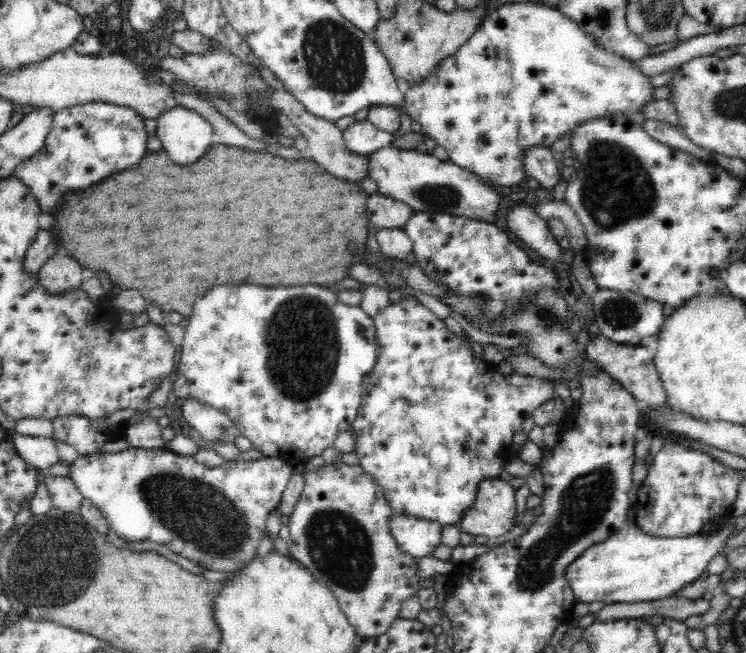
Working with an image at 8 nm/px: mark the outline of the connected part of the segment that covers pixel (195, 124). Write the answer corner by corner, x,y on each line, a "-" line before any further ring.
192,104
164,110
156,119
156,137
162,144
168,159
174,165
190,165
199,160
212,145
213,127
201,115
198,115

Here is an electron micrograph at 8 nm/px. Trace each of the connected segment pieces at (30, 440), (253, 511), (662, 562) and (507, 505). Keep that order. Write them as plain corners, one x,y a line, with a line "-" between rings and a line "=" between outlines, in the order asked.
16,433
10,438
17,453
32,467
46,470
58,464
57,446
51,438
45,436
22,436
=
129,447
113,453
79,455
68,465
68,478
108,521
109,530
127,542
156,542
172,552
192,560
208,570
240,571
256,548
262,544
262,532
270,510
276,509
292,474
292,465
281,458
224,461
217,467
198,464
193,456
182,456
164,448
=
632,520
604,542
586,548
565,569
565,578
576,602
632,604
669,598
686,584
699,579
708,562
724,548
729,530
719,529
714,536
664,538
646,534
=
482,478
476,486
474,502
462,512
456,522
461,532
472,536
487,536
490,540
506,534
514,526
515,487
500,478

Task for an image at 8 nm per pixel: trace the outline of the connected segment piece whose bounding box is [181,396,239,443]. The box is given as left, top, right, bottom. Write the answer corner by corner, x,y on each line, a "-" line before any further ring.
188,396
182,400
182,414
190,428
200,433
208,442
233,442
238,436
236,425
224,413
214,407
202,404
199,400

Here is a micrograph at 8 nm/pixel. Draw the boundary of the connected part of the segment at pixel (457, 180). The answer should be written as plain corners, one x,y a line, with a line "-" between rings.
393,143
382,146
379,150
367,156
366,176
375,182
376,192
386,198
403,202
416,213
451,214
477,220
493,220
494,212
496,212
498,204
502,202
502,198
494,189
494,185
478,179
478,175
463,170
449,161
439,160
435,155
420,154
415,150
404,150
400,146
394,146

